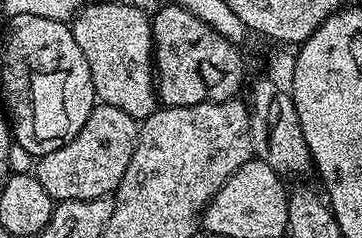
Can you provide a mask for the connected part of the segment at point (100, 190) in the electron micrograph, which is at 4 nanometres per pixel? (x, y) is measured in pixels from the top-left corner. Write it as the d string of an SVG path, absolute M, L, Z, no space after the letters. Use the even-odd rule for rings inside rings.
M102 102L96 103L95 108L85 118L85 126L65 146L57 146L49 154L38 157L33 169L33 175L45 186L45 194L51 196L52 201L60 200L92 200L102 196L111 196L119 187L121 178L125 178L125 170L129 170L129 158L133 158L133 150L137 146L140 121L133 119L125 110L117 106L109 106Z

